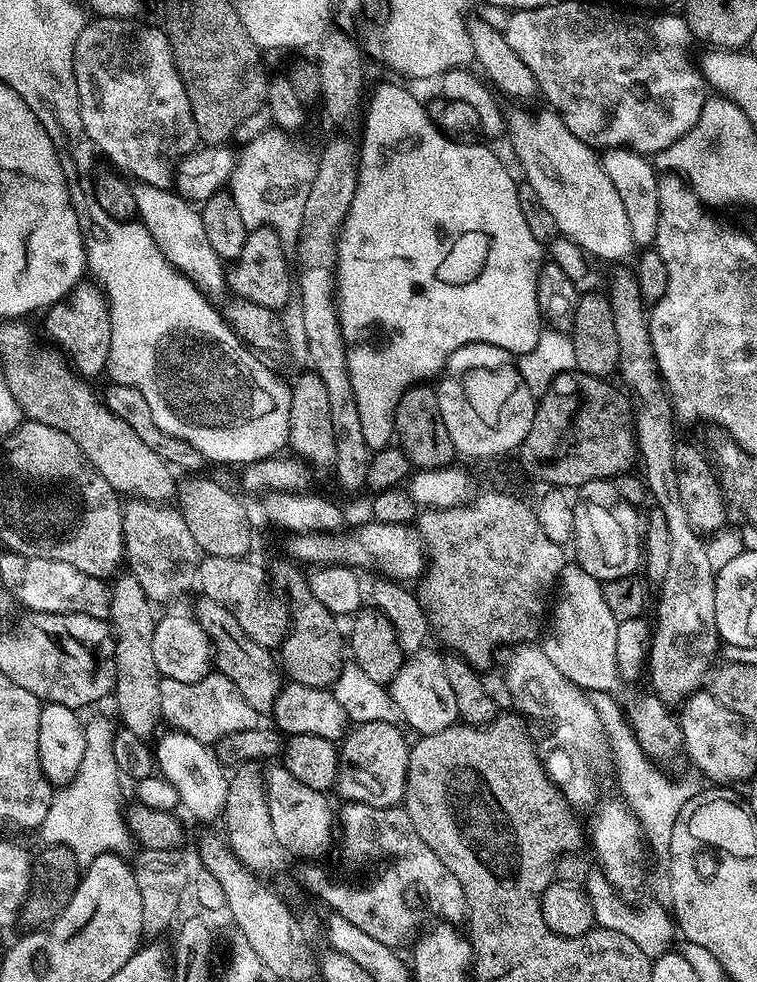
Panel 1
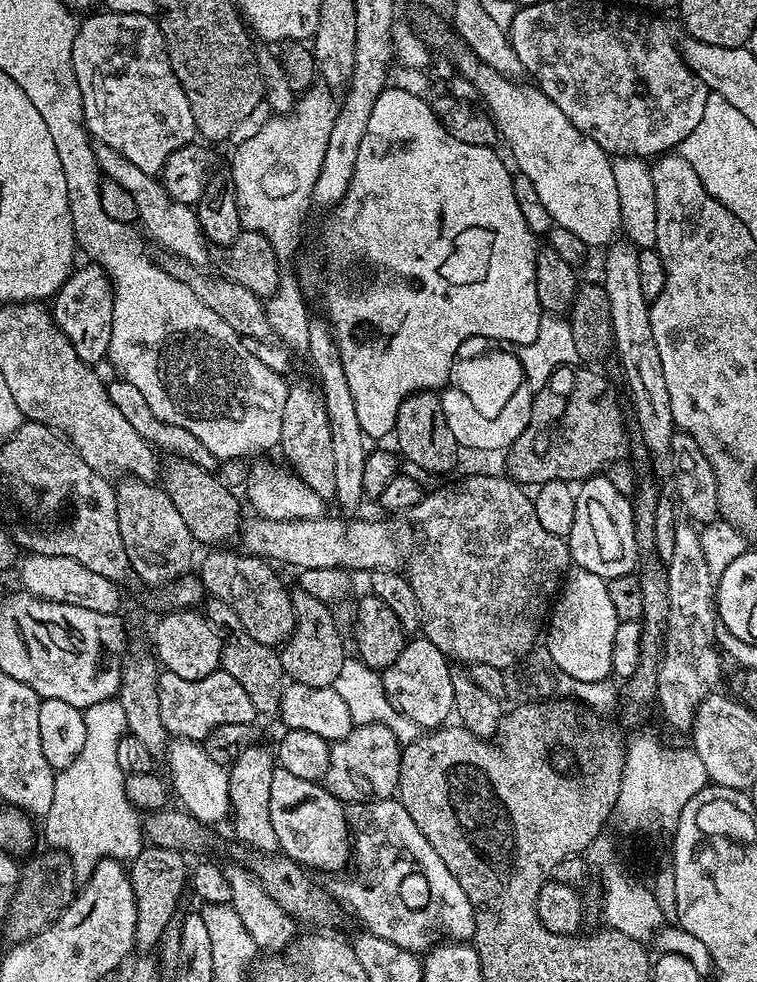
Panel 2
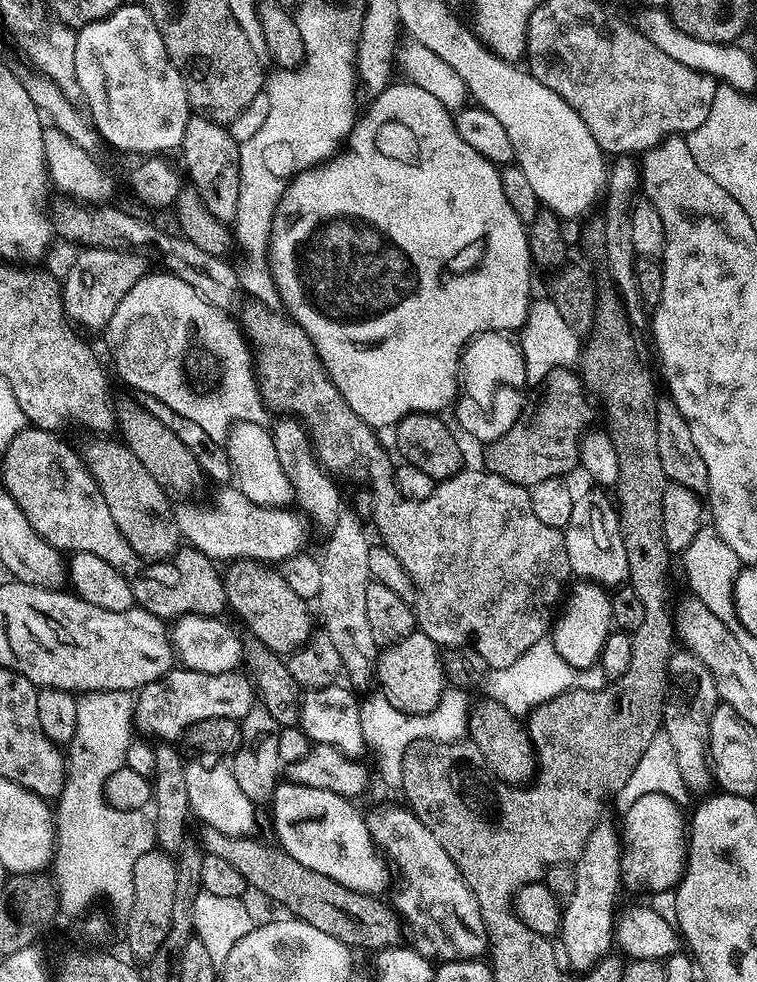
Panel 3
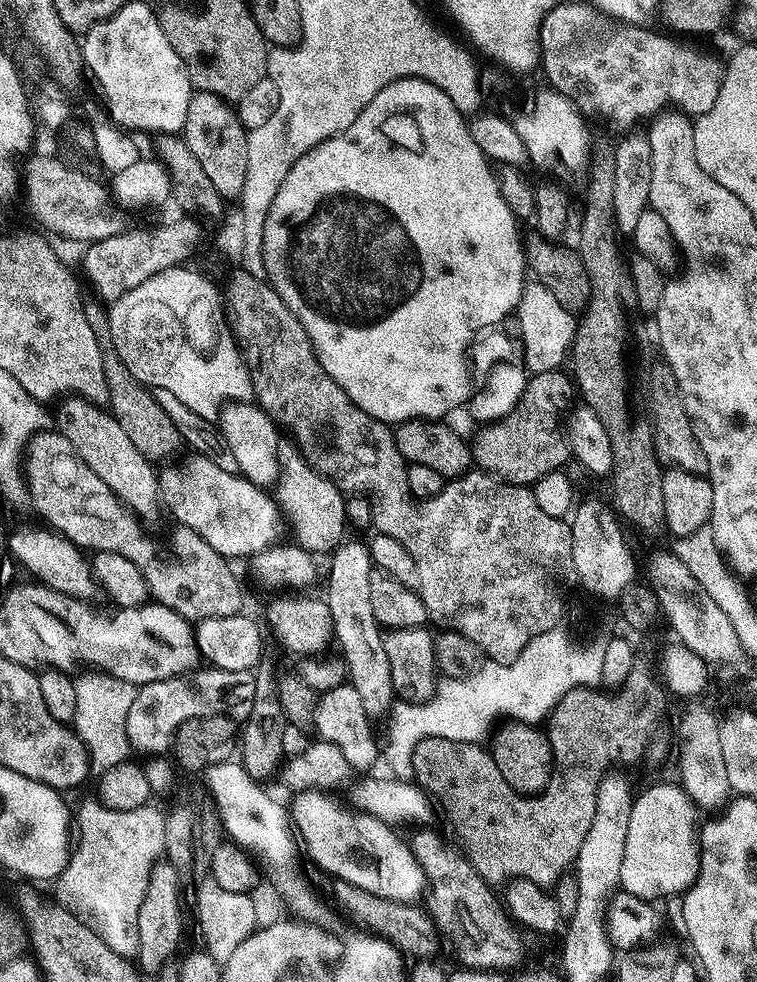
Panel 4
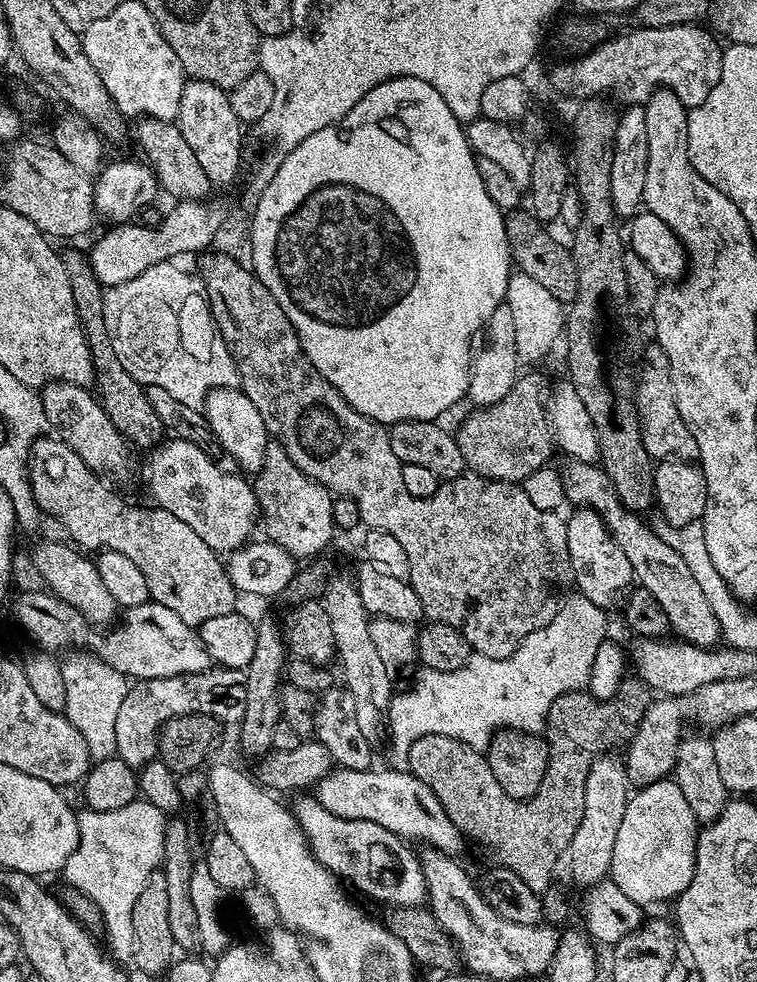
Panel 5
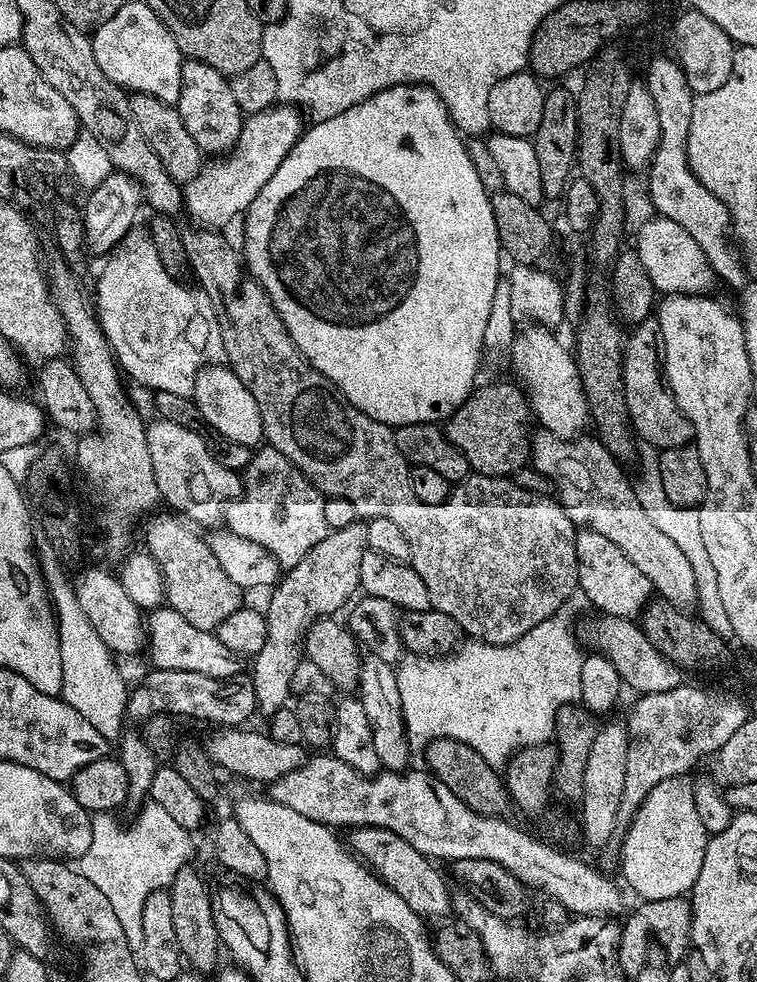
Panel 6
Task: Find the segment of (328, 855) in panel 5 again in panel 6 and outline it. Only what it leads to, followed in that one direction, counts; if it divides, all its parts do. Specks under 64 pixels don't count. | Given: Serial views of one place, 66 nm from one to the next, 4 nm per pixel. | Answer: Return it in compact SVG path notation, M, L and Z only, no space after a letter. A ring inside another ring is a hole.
M353 828L347 837L346 844L357 857L362 858L363 863L372 869L375 876L383 884L390 886L422 918L428 916L444 916L450 912L450 893L440 877L440 872L435 863L429 857L423 856L406 838L398 838L390 830L381 828Z

